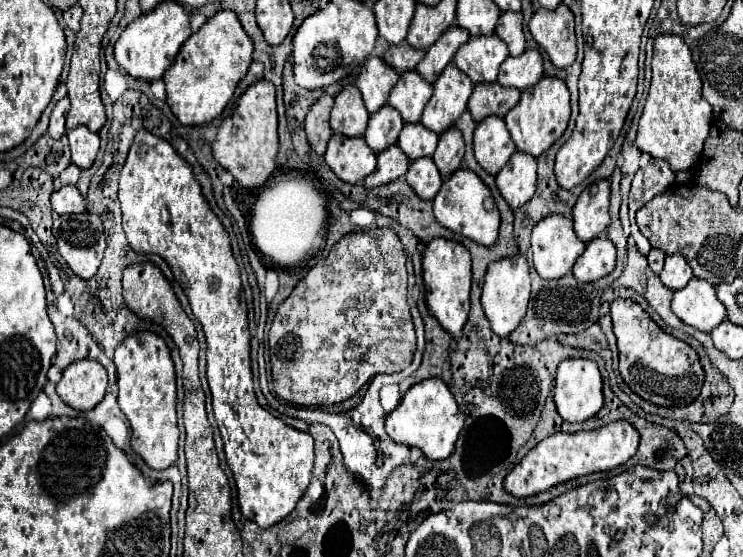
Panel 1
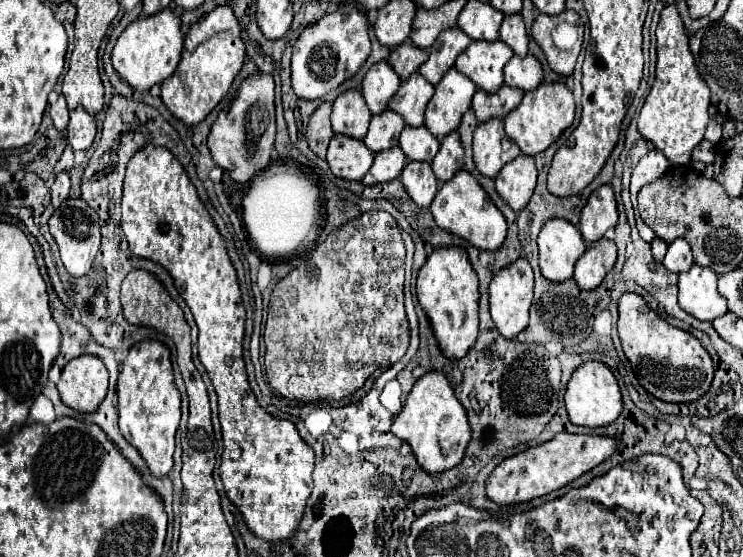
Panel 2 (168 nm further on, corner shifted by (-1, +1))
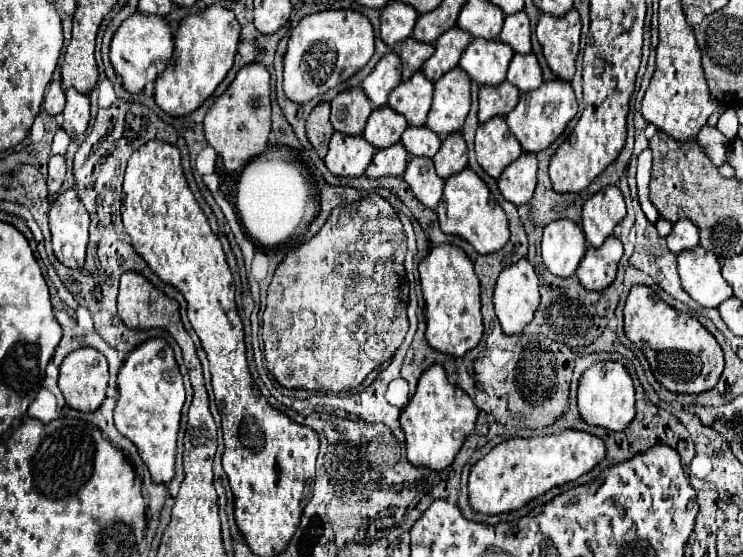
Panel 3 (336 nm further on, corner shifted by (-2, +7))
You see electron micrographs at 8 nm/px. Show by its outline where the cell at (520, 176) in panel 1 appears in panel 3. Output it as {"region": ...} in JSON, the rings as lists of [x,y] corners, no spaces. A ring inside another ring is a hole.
{"region":[[[522,153],[522,157],[514,161],[514,165],[508,165],[498,179],[498,187],[504,199],[514,205],[524,205],[526,201],[530,201],[536,189],[536,171],[536,155],[532,153]]]}

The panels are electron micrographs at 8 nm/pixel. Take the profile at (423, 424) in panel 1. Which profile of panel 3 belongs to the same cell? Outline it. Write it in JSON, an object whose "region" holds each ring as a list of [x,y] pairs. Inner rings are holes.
{"region":[[[432,365],[426,373],[422,373],[414,397],[400,415],[410,463],[416,467],[428,467],[432,471],[446,469],[464,445],[466,437],[472,433],[476,417],[478,407],[474,401],[460,387],[448,383],[442,365]]]}

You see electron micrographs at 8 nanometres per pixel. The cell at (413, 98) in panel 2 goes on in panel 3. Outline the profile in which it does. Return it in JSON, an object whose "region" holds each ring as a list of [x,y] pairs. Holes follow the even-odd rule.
{"region":[[[422,71],[414,73],[408,81],[402,81],[388,97],[388,105],[406,117],[408,125],[422,127],[432,105],[434,83],[424,77]]]}

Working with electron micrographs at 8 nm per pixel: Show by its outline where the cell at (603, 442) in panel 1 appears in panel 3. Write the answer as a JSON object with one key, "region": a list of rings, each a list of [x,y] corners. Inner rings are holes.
{"region":[[[566,429],[556,435],[508,439],[472,465],[468,477],[468,503],[474,511],[486,515],[516,511],[552,487],[570,483],[592,471],[604,455],[604,441],[584,431]]]}

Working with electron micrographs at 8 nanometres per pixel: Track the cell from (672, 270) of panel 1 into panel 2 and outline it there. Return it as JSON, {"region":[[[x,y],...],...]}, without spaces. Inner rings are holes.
{"region":[[[675,239],[669,245],[669,251],[663,259],[663,265],[667,271],[671,273],[685,273],[693,267],[693,255],[691,255],[691,247],[685,243],[685,239]]]}

